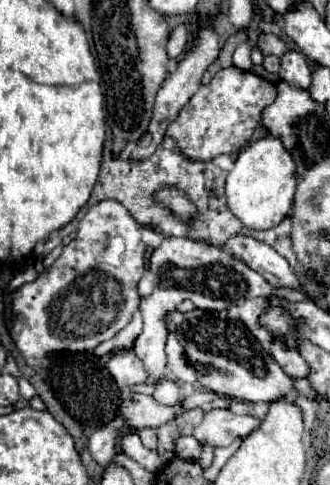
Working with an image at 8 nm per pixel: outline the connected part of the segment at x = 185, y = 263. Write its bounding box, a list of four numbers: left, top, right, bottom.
[134,238,280,384]

